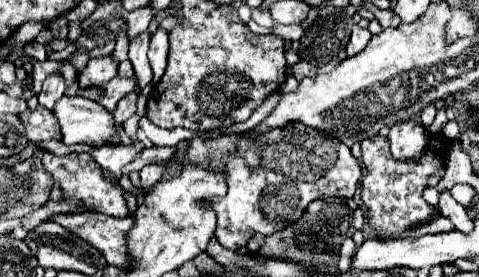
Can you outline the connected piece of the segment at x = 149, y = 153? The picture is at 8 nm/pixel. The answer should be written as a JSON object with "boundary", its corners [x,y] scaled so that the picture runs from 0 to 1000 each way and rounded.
{"boundary":[[[303,531],[269,596],[257,603],[257,632],[269,632],[273,617],[294,617],[303,596],[315,588],[344,588],[365,552],[361,531]]]}

